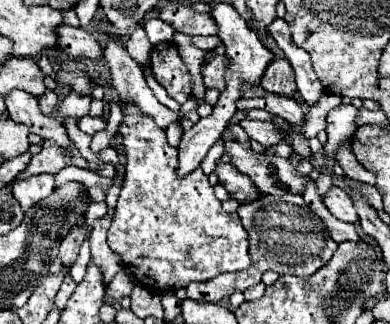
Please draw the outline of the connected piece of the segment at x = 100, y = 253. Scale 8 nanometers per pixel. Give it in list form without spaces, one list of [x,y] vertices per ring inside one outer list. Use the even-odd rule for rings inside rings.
[[[108,212],[104,218],[96,220],[92,226],[92,234],[90,234],[90,248],[92,248],[90,262],[100,266],[104,282],[112,280],[116,276],[116,272],[120,272],[120,268],[122,268],[122,258],[118,258],[118,254],[114,254],[106,242],[106,232],[108,232],[110,220],[112,220],[112,212]]]

